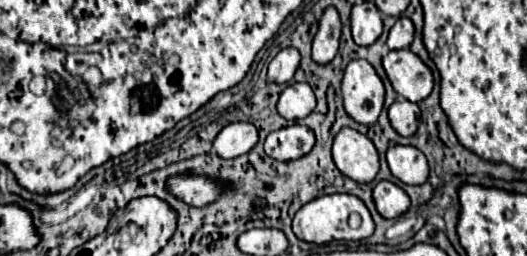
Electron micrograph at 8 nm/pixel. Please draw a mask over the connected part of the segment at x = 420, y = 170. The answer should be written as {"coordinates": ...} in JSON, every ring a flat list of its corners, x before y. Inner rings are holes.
{"coordinates":[[394,145,386,151,386,161,396,179,406,185,422,185,428,179,428,161,412,145]]}

